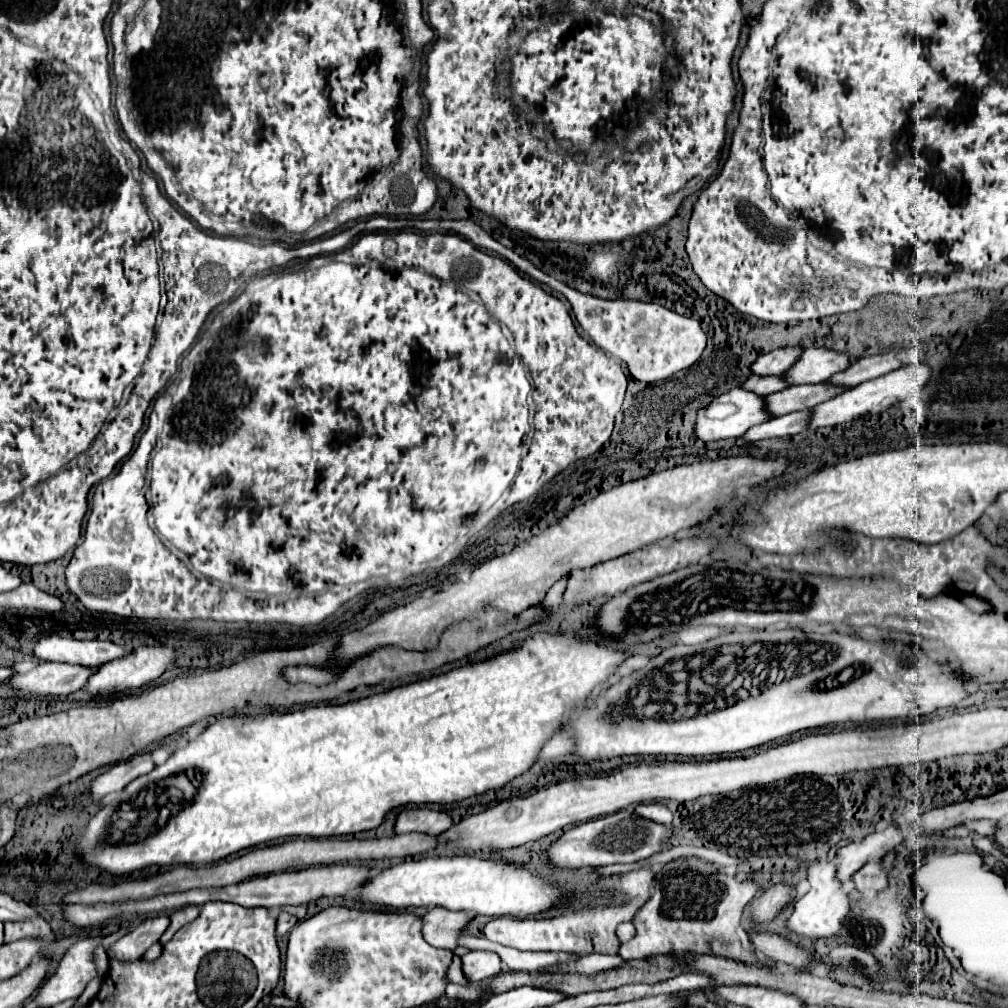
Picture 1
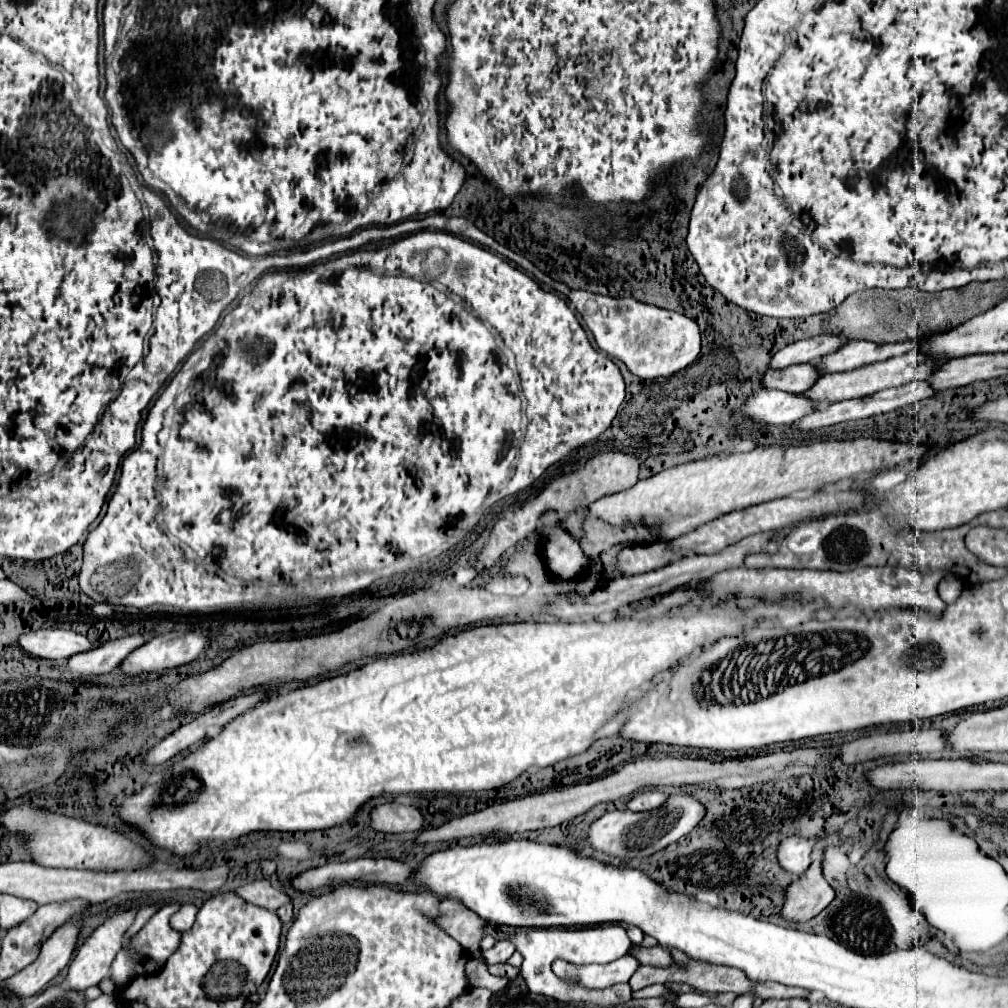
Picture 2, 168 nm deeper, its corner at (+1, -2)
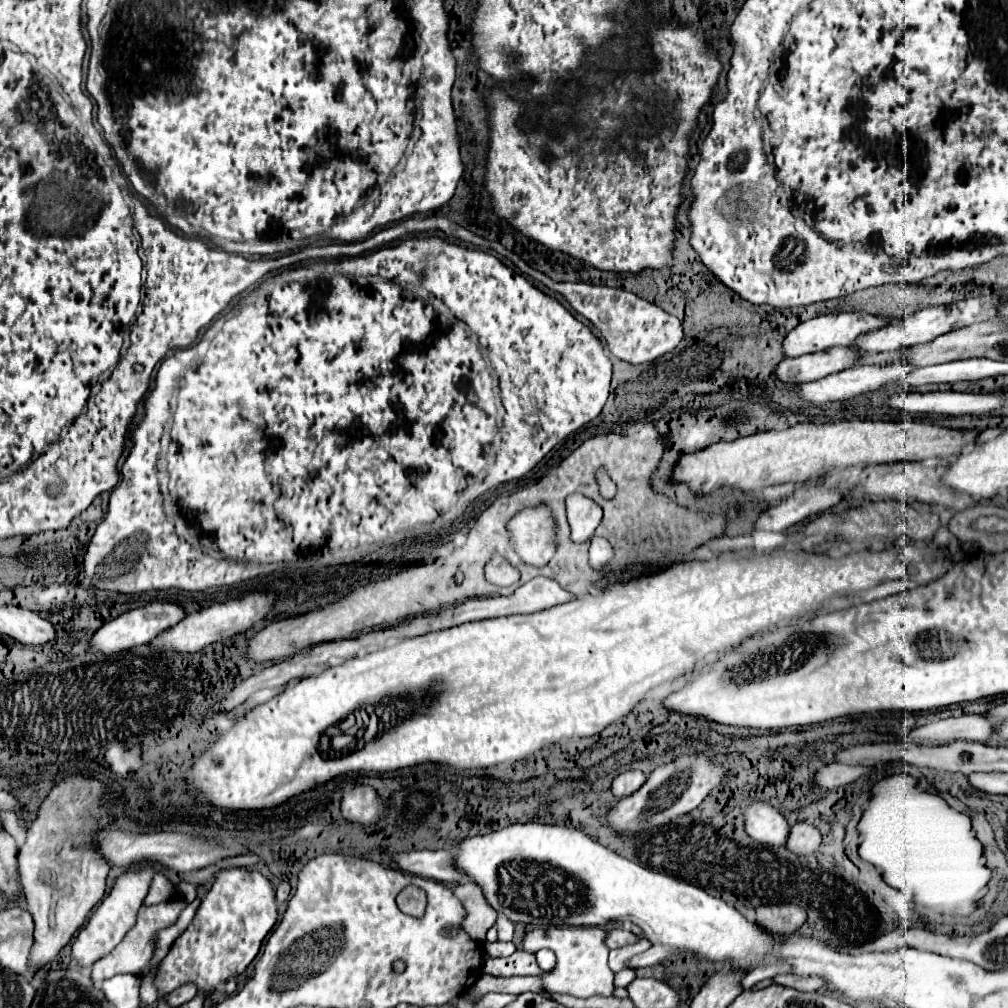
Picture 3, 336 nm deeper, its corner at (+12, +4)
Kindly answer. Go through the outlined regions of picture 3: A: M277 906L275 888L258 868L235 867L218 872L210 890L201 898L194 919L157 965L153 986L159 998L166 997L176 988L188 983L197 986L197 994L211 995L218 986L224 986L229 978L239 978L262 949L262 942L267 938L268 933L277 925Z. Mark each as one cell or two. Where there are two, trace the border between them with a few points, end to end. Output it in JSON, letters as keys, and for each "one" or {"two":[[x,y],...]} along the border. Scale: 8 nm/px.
{"A":"one"}

